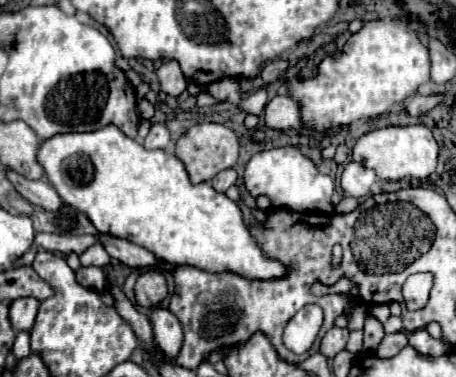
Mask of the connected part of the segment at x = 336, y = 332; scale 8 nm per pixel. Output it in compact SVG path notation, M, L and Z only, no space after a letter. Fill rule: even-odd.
M332 327L324 337L322 337L322 345L320 345L320 353L326 357L334 357L340 351L344 351L348 341L348 329L340 329L340 327Z

